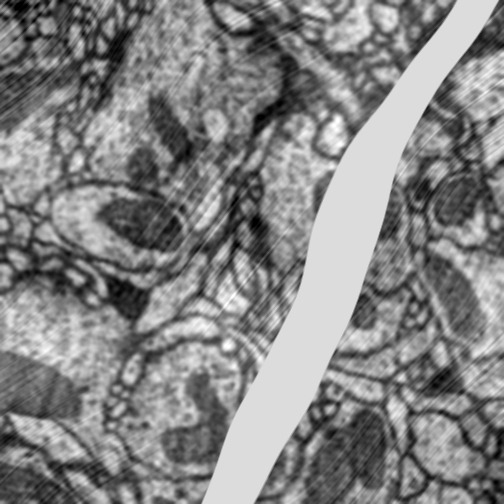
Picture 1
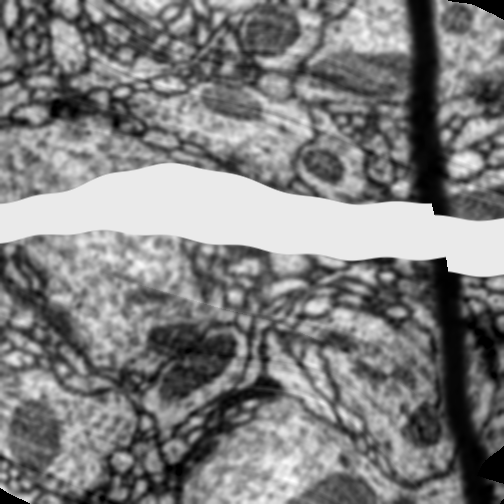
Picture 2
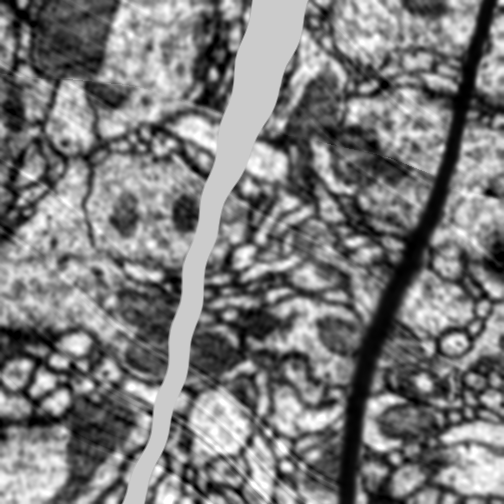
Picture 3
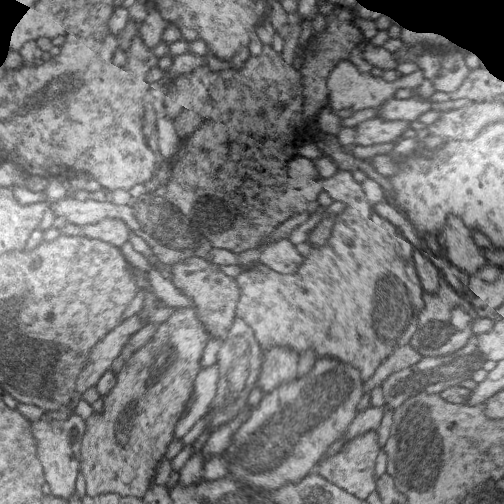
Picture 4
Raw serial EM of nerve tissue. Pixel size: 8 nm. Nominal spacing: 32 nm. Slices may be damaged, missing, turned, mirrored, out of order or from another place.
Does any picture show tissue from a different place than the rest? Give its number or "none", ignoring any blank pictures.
none

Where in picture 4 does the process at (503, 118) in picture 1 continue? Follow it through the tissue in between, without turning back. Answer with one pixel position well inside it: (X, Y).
(497, 345)

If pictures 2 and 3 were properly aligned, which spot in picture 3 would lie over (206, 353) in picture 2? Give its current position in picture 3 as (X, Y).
(360, 158)

